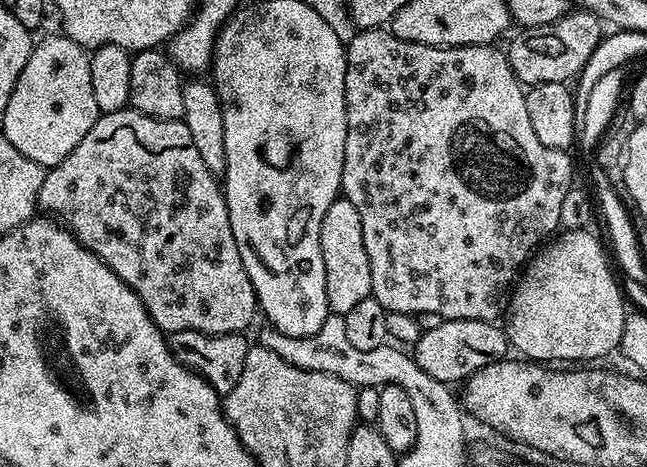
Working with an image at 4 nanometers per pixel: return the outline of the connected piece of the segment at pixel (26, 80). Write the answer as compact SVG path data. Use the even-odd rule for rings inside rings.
M57 34L45 40L37 39L26 66L22 66L22 74L18 74L10 102L6 102L2 135L14 150L26 154L26 158L38 162L46 170L62 162L102 115L90 83L88 58L86 49L69 36Z

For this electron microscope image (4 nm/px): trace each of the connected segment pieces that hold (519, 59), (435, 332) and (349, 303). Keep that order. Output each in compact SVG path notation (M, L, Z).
M570 10L553 24L517 31L517 36L506 47L506 55L514 74L525 86L546 82L568 84L577 79L595 48L599 46L602 39L600 28L602 29L602 21L594 13Z
M440 320L433 323L429 332L424 332L416 340L414 355L418 366L438 378L438 382L449 386L463 382L473 376L482 366L503 360L509 355L508 333L499 323L490 320Z
M338 198L326 210L320 231L322 262L326 266L326 302L329 313L345 316L358 302L372 295L370 282L370 258L366 258L366 242L362 242L362 218L354 202Z

